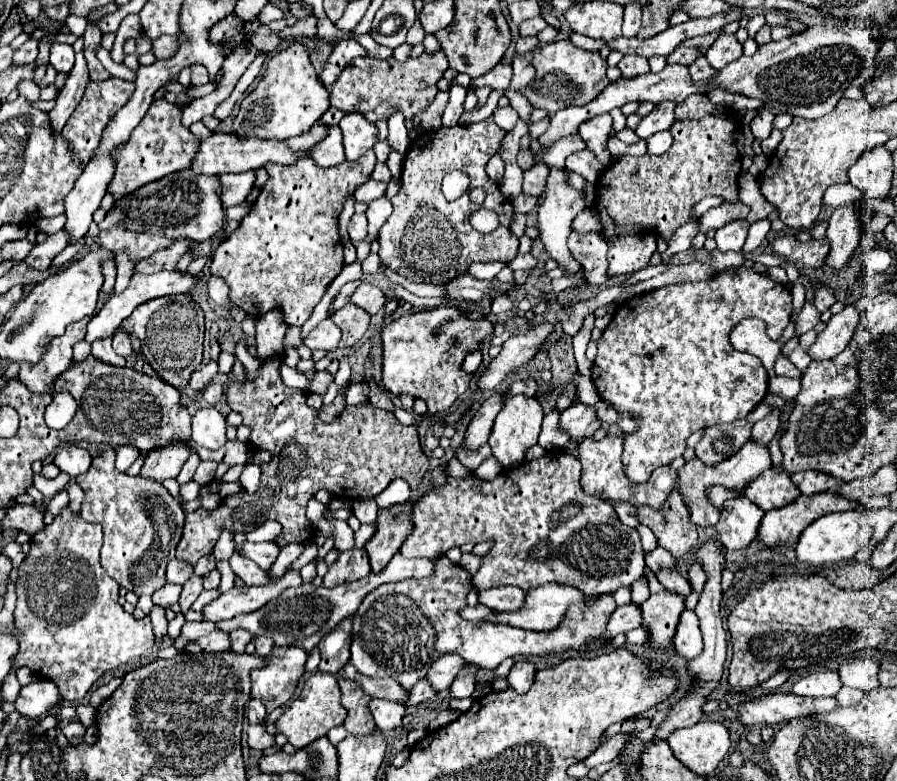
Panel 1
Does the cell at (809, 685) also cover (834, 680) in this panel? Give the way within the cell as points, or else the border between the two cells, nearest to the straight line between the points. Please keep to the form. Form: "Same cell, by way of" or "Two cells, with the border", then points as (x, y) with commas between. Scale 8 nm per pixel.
Same cell, by way of (822, 681)

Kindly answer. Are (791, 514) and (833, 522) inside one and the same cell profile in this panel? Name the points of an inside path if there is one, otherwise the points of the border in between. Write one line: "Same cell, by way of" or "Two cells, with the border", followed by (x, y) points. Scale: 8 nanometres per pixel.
Two cells, with the border (793, 549), (799, 534), (802, 534), (802, 531), (816, 519), (828, 513), (853, 511), (862, 507)

